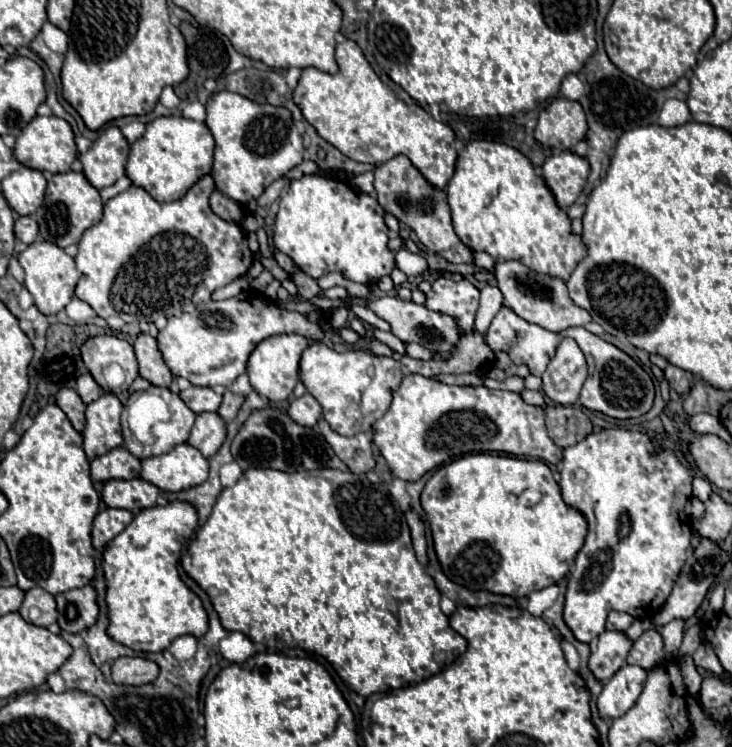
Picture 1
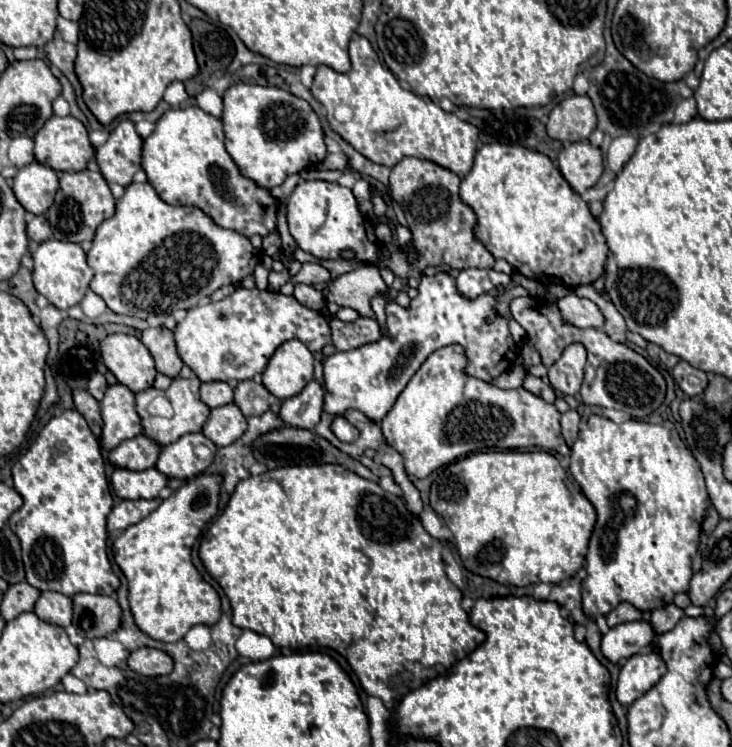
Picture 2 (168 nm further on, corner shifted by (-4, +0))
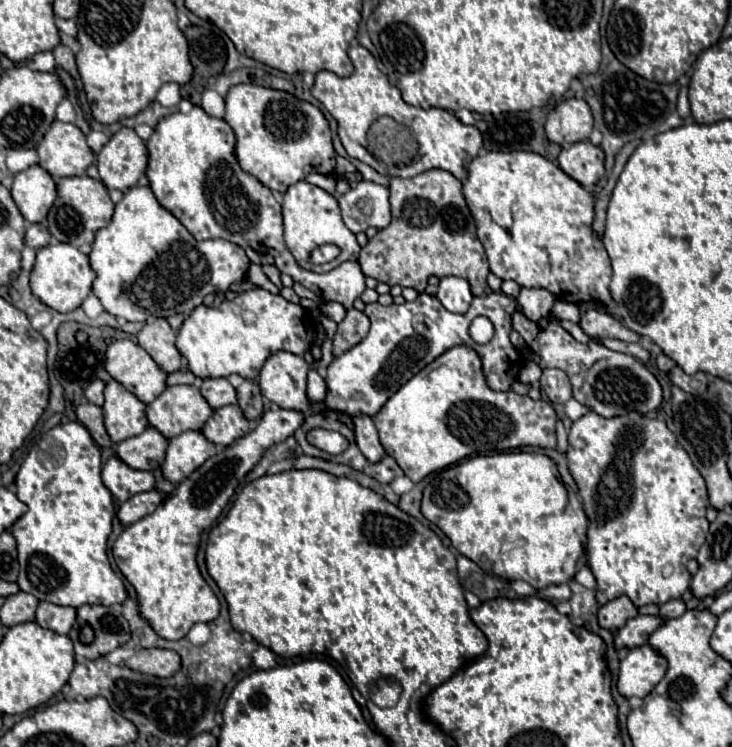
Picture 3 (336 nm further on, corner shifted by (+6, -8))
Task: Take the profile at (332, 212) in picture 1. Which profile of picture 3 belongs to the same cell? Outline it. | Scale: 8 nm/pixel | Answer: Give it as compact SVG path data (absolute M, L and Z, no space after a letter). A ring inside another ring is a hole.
M304 180L292 184L286 190L284 200L282 200L282 216L284 216L284 242L286 242L288 250L292 252L292 256L296 258L296 262L302 268L312 270L312 272L330 272L336 266L340 266L342 262L346 262L346 260L358 260L360 246L356 242L356 236L342 222L340 206L338 206L336 198L332 194L328 194L326 190L322 190L318 186L312 186L308 182L304 182ZM322 244L334 244L334 246L338 246L340 254L332 262L316 266L316 264L310 262L310 252L314 248L322 246Z

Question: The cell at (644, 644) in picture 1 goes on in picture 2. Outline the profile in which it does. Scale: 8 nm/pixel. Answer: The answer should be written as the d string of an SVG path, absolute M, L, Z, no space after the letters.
M668 604L668 606L662 606L660 610L654 610L650 622L652 622L656 634L662 634L662 632L672 630L682 616L684 616L682 608L678 608L676 604Z

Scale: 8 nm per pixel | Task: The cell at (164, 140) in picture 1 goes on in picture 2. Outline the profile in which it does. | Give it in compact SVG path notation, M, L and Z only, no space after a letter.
M198 106L170 108L158 122L152 136L144 140L142 168L158 196L174 206L196 206L218 226L234 230L246 238L276 232L278 200L270 190L244 178L224 148L222 120Z

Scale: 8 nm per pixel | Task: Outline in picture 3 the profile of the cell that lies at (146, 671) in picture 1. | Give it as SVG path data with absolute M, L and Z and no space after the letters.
M148 648L148 650L138 650L132 658L126 660L126 666L132 668L134 672L158 676L158 678L170 678L172 674L178 672L178 654L172 650L158 650L158 648Z

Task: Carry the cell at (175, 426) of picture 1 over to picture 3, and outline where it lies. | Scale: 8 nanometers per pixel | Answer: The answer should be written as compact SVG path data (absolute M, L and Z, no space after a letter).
M188 384L170 386L154 402L146 404L148 426L156 428L168 440L186 432L186 430L202 430L202 426L210 418L210 414L212 414L212 410L210 410L208 402L202 398L200 390L194 388L194 386L188 386Z

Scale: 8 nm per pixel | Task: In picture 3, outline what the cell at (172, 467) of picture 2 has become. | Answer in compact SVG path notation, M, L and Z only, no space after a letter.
M184 432L180 436L174 436L166 448L162 474L168 482L178 484L196 468L200 468L214 452L216 446L208 442L202 432Z

